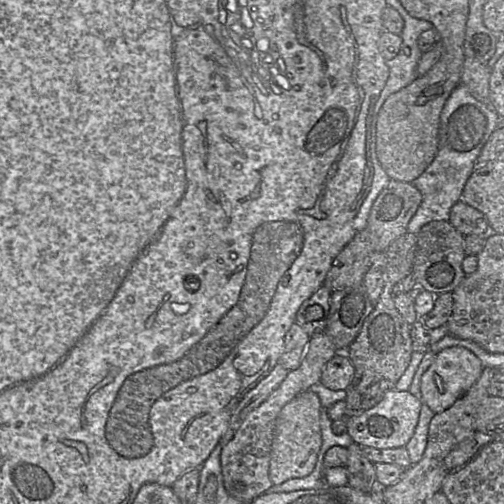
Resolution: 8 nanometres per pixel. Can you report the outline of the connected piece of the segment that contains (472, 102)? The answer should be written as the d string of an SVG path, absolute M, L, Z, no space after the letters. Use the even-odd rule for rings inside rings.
M463 84L453 90L440 114L437 154L426 170L412 182L421 192L422 202L408 224L407 233L418 234L424 225L432 221L449 221L451 208L461 200L464 186L476 168L476 160L483 146L499 125L500 117L489 103L474 98Z

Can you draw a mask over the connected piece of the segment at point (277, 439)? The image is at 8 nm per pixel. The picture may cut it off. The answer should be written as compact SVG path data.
M308 389L293 398L279 412L269 464L269 474L273 485L282 484L293 478L304 478L315 468L322 444L321 408L318 395Z

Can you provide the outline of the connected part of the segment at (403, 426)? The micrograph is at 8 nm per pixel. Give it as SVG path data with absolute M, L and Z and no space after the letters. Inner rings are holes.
M392 389L373 408L347 419L347 433L361 447L388 449L405 447L412 438L419 421L422 401L409 391Z

